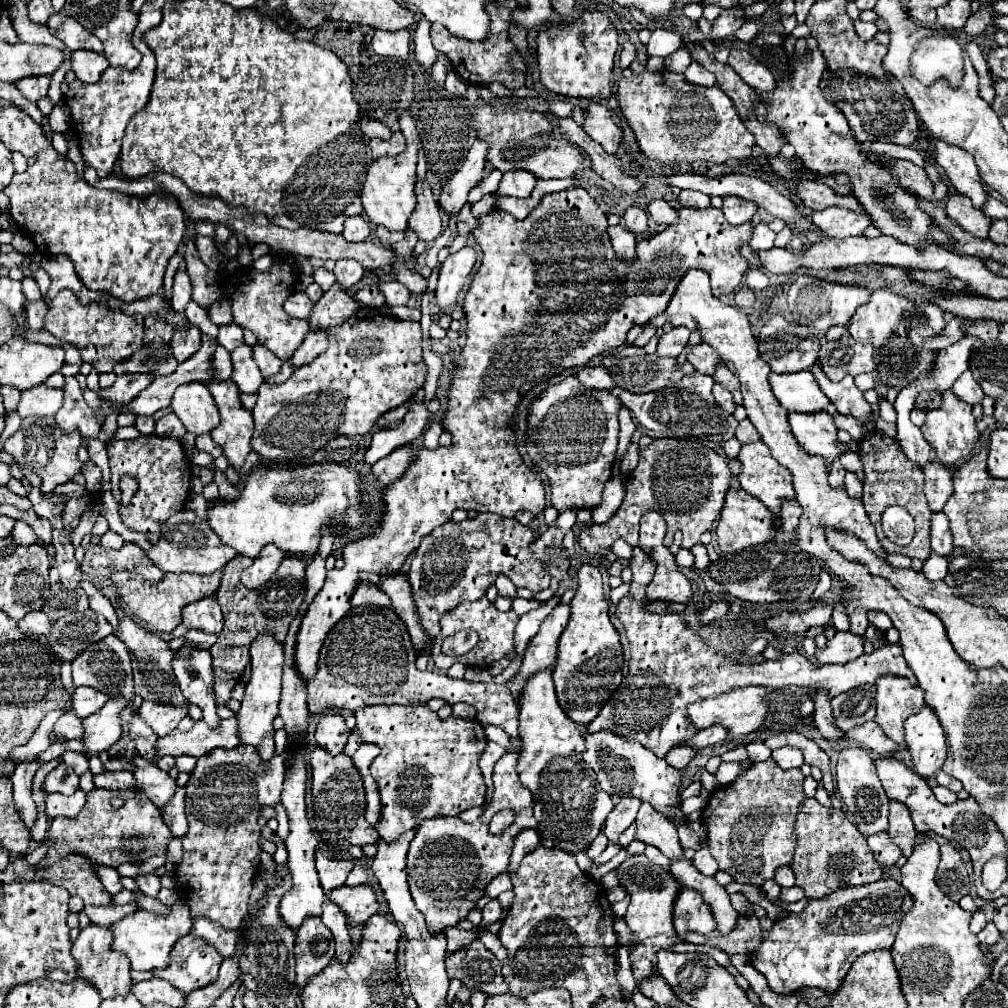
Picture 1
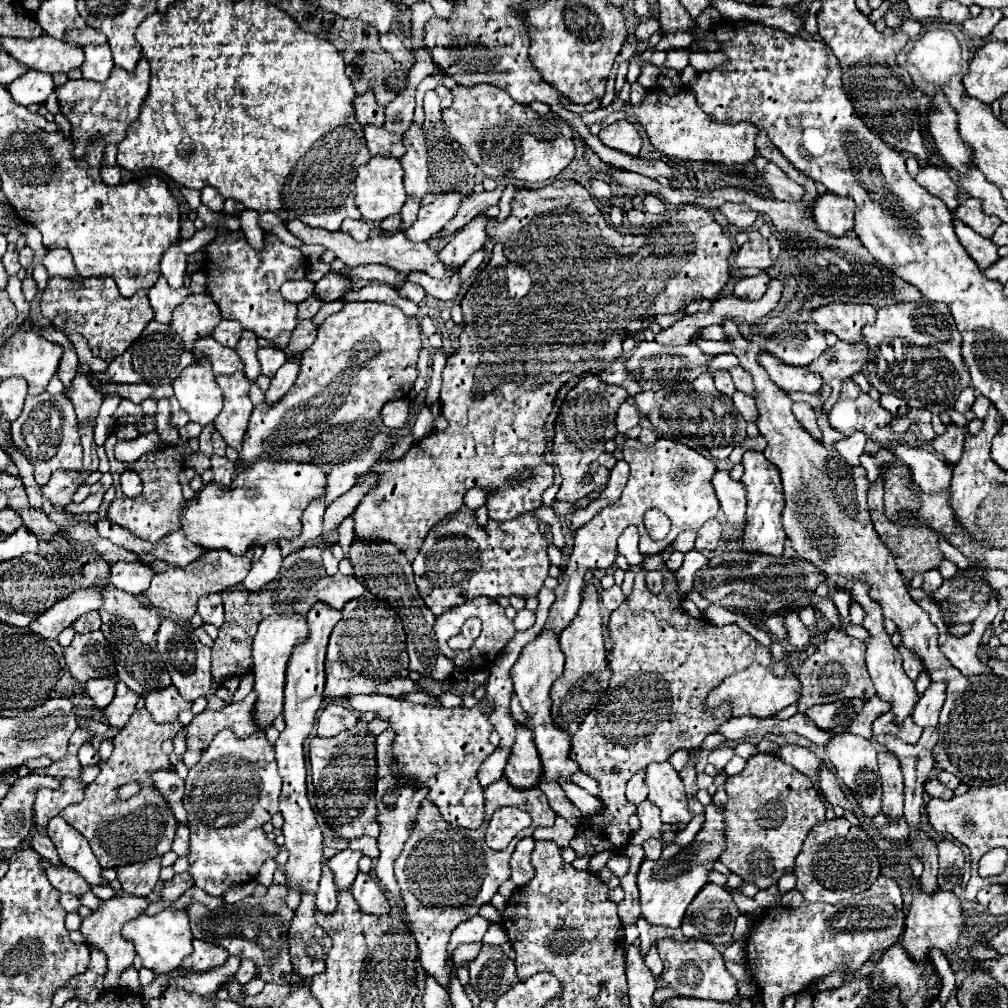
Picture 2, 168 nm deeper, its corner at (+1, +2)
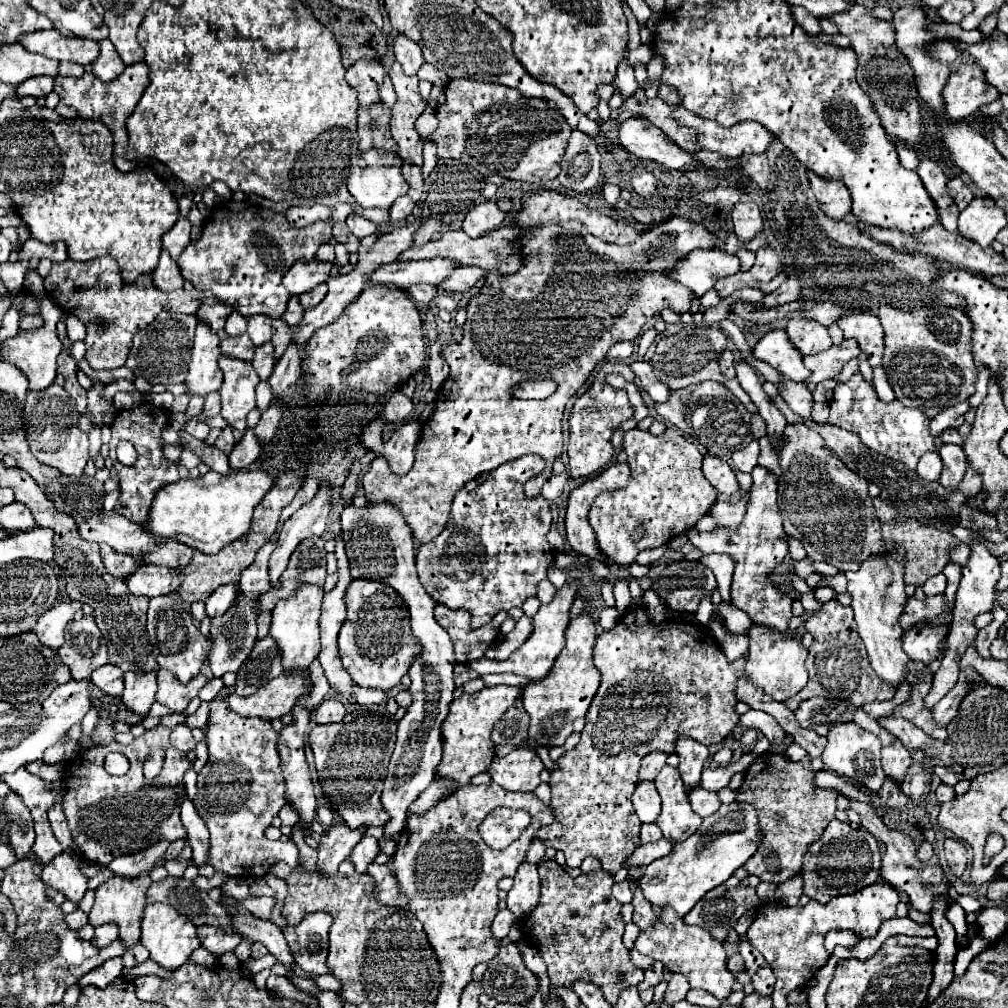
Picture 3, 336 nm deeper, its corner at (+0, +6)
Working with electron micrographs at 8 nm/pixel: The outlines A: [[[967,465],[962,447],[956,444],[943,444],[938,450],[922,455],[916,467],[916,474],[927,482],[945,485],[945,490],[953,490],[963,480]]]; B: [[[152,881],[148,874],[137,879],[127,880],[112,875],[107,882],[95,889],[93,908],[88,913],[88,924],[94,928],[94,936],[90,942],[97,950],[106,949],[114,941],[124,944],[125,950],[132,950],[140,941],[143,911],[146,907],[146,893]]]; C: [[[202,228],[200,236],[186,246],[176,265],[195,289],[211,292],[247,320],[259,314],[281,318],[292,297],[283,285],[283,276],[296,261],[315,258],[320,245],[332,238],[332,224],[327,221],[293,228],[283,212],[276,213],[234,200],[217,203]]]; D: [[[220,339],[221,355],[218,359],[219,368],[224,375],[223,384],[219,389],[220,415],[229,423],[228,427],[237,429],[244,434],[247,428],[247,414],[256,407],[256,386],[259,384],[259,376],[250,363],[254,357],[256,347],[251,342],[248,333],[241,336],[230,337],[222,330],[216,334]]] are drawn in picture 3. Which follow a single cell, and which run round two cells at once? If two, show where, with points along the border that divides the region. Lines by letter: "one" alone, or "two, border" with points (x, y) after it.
A: two, border (938, 450), (938, 455), (942, 462), (942, 470), (937, 483)
B: two, border (94, 928), (101, 924), (113, 923), (118, 928), (118, 940)
C: one
D: two, border (221, 354), (241, 358), (249, 362)

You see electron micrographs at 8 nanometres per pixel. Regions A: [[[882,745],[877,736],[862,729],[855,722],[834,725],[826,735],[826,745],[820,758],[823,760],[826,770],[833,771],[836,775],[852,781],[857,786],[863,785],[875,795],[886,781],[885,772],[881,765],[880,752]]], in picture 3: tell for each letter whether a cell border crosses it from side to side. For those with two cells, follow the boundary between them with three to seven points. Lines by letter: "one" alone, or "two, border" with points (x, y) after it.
A: one

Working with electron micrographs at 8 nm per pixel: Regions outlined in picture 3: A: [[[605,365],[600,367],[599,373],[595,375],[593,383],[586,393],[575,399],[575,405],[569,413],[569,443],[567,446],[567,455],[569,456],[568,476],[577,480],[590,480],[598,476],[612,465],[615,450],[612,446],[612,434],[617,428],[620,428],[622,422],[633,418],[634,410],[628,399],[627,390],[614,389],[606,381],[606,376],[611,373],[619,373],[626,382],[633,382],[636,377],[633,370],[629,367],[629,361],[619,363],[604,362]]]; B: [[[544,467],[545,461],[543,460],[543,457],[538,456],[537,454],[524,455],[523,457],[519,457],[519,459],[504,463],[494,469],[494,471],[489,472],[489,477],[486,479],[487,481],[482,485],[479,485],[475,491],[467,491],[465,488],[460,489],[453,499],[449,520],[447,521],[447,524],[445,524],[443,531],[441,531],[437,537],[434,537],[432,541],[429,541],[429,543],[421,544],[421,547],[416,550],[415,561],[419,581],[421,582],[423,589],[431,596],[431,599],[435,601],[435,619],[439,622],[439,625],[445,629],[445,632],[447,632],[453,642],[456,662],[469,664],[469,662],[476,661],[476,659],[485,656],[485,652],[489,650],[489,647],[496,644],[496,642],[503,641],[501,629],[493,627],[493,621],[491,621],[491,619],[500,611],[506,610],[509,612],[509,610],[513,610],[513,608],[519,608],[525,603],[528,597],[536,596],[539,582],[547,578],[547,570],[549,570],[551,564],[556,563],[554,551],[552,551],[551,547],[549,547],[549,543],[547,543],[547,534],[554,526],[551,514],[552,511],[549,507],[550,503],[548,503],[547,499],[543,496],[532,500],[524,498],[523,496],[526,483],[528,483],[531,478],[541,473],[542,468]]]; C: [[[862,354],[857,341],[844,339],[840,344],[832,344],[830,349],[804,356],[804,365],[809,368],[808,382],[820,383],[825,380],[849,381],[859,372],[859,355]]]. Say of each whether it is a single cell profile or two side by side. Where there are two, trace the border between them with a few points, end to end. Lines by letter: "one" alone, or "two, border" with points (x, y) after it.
A: one
B: two, border (436, 604), (440, 602), (451, 608), (464, 608), (470, 613), (474, 627), (490, 620)
C: two, border (856, 358), (851, 358), (833, 379)

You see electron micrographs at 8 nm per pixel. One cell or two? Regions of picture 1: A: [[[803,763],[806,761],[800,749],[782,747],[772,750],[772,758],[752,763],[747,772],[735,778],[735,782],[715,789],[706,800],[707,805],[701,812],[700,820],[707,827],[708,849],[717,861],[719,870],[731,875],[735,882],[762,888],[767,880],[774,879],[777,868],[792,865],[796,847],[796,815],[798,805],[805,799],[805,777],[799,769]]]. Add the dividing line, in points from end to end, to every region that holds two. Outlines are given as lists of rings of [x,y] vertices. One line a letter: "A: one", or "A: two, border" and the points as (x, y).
A: two, border (772, 757), (781, 768), (798, 768)

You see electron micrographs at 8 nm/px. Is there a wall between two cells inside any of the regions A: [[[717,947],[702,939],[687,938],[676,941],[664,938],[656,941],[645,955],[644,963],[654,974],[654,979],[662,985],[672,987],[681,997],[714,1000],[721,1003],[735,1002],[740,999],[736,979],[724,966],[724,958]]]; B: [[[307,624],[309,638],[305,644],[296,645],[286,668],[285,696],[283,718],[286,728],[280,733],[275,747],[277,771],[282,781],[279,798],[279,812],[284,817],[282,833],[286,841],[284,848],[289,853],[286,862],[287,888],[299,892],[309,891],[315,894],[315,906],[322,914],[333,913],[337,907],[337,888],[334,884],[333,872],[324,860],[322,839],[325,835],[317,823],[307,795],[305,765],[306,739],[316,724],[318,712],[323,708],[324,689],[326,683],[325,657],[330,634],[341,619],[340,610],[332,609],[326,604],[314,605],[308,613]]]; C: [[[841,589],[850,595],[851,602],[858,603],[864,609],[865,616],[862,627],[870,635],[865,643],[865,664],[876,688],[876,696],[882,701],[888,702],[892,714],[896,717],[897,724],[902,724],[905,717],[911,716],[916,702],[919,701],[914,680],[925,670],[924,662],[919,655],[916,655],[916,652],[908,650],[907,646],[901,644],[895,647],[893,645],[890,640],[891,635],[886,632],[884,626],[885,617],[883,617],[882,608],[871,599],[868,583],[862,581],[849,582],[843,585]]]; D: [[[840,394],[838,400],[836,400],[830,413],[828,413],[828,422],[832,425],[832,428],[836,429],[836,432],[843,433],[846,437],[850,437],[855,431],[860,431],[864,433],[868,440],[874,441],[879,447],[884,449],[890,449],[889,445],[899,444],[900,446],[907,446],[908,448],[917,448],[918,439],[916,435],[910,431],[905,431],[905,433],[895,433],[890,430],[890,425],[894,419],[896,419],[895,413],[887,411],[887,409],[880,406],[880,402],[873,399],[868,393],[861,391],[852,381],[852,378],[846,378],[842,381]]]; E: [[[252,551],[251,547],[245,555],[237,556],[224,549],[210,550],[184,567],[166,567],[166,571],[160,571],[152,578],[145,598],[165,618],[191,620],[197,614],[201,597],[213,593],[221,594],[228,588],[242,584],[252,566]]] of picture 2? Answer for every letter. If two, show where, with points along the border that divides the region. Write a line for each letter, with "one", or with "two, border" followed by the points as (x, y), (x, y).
A: two, border (655, 944), (658, 958), (663, 964), (660, 980)
B: two, border (325, 861), (321, 864), (321, 873), (315, 894)
C: two, border (897, 647), (897, 651), (902, 657), (902, 668), (905, 674), (913, 681)
D: one
E: one

